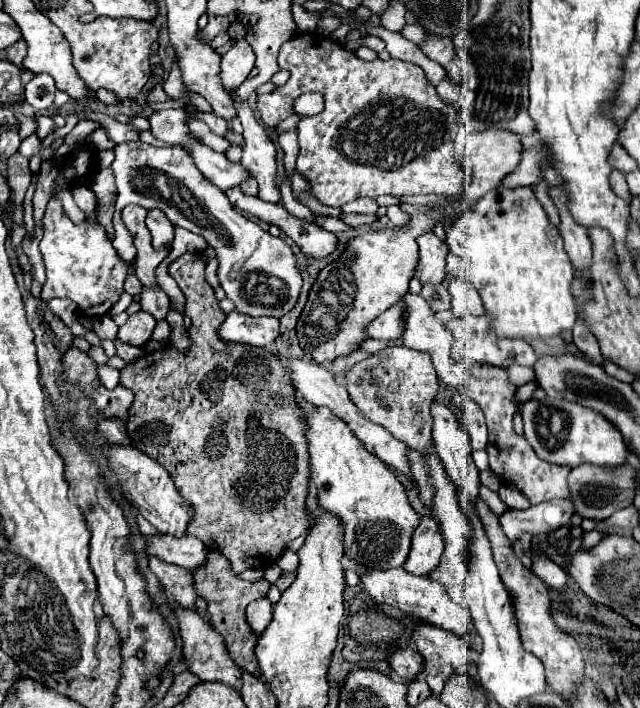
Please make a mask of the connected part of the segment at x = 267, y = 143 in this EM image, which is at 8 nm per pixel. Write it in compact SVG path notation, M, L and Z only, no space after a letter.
M230 90L232 102L236 106L238 118L244 126L244 148L242 148L242 164L252 170L252 176L256 178L260 186L258 198L264 202L278 204L282 200L280 188L276 186L276 146L268 138L264 126L260 126L254 118L254 112L250 110L248 102L236 102L236 90Z

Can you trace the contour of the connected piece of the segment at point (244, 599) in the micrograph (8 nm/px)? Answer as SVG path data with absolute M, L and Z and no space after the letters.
M216 550L208 552L208 566L204 566L204 570L194 570L194 578L196 578L196 592L198 596L208 600L208 614L210 614L210 624L224 636L226 646L232 654L232 658L238 662L238 666L258 678L262 678L256 656L254 656L254 648L258 642L258 634L248 626L246 622L246 606L256 600L266 596L270 582L260 580L260 582L248 582L242 580L238 574L232 572L232 566L228 562L228 558L224 558L222 554L218 554Z

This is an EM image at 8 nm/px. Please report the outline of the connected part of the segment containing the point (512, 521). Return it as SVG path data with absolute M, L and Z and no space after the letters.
M552 500L530 506L528 510L514 510L500 516L502 530L510 540L516 540L520 534L528 532L532 536L554 532L566 524L574 514L574 504L570 500Z

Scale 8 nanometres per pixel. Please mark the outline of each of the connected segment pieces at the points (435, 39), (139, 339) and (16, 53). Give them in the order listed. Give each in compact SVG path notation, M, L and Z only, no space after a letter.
M428 34L428 40L422 42L420 48L424 50L424 54L428 54L432 60L436 60L440 66L444 66L452 84L460 84L460 70L454 60L454 46L452 46L450 38L440 38L440 36Z
M136 312L132 314L124 326L118 330L118 340L130 346L144 346L152 338L152 330L156 326L156 320L148 312Z
M20 40L20 42L16 42L16 46L10 46L8 50L4 50L4 58L8 58L10 62L16 62L16 66L22 66L24 54L26 54L26 42L24 40Z

